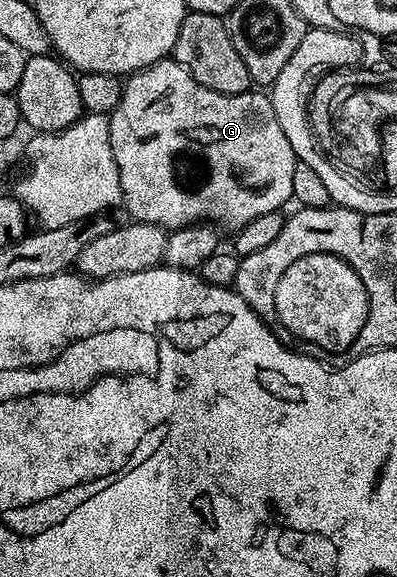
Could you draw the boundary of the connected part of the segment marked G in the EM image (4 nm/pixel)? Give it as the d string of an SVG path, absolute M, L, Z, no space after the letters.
M171 56L147 66L144 70L135 71L124 81L121 100L115 111L109 115L111 120L109 144L113 148L113 160L117 160L117 168L119 169L119 183L123 193L122 205L127 206L128 212L131 213L130 217L134 221L151 222L154 226L161 226L168 232L179 230L182 226L196 224L228 226L228 231L234 232L245 224L249 224L249 220L257 220L257 216L265 216L265 212L282 211L283 205L292 201L293 168L297 161L293 152L293 144L289 144L289 140L285 137L285 131L281 129L281 124L277 121L277 112L273 112L270 97L266 93L255 93L222 94L221 92L213 92L213 88L205 88L201 84L197 84L197 80L193 80L193 76L189 76L186 68Z

